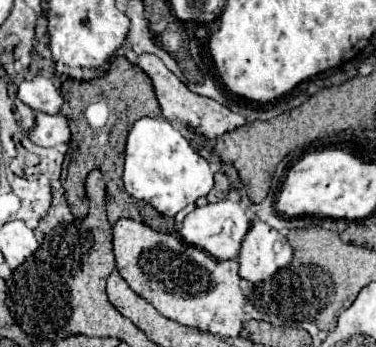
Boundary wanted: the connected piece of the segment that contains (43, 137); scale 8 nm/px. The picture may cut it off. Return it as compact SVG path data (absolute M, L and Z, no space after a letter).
M36 112L36 124L30 130L30 140L36 146L58 146L70 140L70 128L68 128L68 120L60 114L44 114L44 112Z

